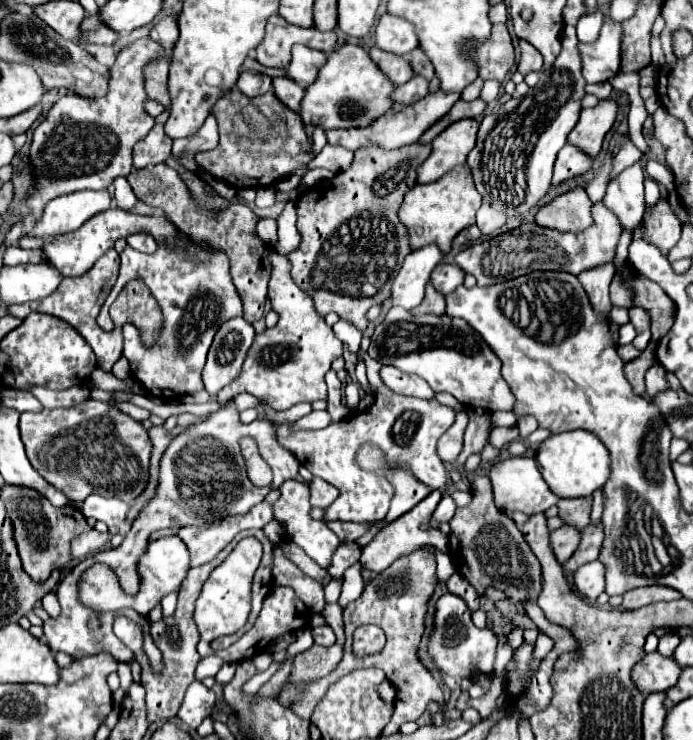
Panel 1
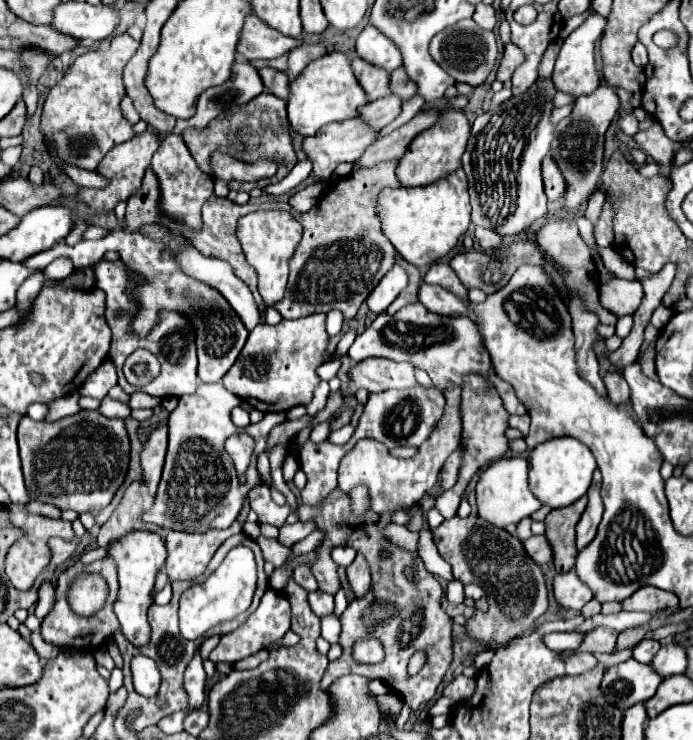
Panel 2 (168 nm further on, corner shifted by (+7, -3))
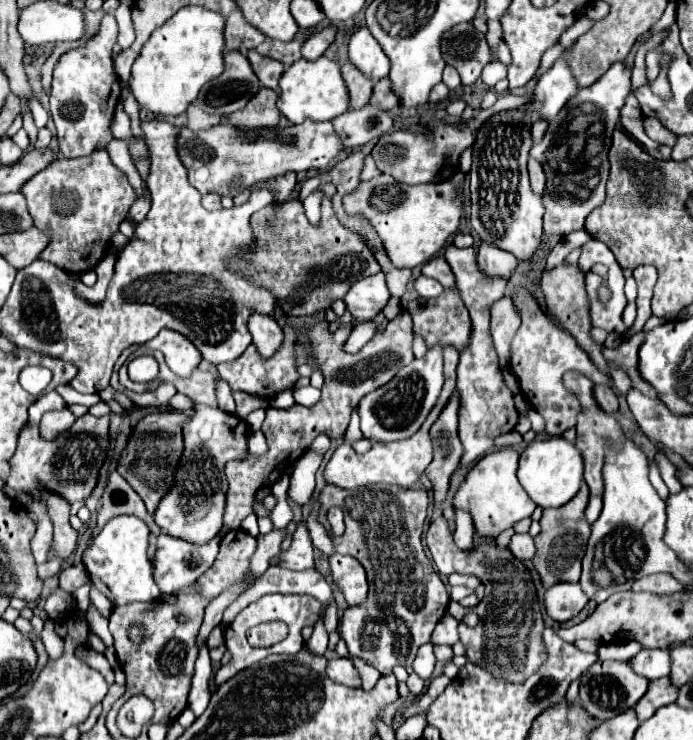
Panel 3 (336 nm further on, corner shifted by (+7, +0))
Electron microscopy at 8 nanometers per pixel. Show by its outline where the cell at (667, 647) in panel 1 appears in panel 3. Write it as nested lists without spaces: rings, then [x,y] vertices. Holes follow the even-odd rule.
[[[616,642],[616,644],[604,644],[598,650],[598,656],[602,660],[630,660],[632,656],[636,656],[636,652],[640,652],[642,648],[638,646],[638,642]]]

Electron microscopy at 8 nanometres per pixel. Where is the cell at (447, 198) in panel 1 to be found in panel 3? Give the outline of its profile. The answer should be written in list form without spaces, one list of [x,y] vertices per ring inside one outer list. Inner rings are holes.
[[[382,174],[368,182],[360,182],[358,190],[344,198],[344,208],[350,214],[362,212],[370,220],[370,224],[382,238],[394,266],[416,268],[428,262],[458,232],[464,212],[464,200],[466,194],[460,192],[450,180],[408,186],[396,182],[388,174]]]

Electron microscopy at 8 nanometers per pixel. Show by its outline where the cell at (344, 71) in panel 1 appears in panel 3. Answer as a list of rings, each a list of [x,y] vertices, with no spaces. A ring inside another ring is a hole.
[[[320,56],[318,60],[312,62],[300,58],[280,78],[278,110],[292,124],[300,124],[304,120],[314,120],[314,122],[334,120],[344,110],[348,110],[348,106],[350,106],[350,98],[348,98],[348,88],[344,86],[344,78],[340,74],[340,64],[326,56]]]

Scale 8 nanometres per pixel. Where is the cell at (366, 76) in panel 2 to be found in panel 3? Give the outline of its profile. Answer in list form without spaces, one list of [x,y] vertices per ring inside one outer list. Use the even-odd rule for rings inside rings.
[[[350,62],[342,66],[342,76],[350,90],[350,108],[366,106],[370,102],[374,82],[370,78],[364,78],[364,74],[360,74],[360,70],[356,70],[356,66],[352,66]]]

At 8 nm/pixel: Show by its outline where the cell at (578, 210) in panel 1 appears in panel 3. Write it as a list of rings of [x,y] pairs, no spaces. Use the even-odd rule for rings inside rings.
[[[562,262],[558,266],[554,266],[552,270],[544,272],[542,282],[540,282],[542,292],[546,294],[546,308],[548,312],[560,320],[560,324],[576,338],[578,346],[590,356],[590,360],[598,366],[598,370],[606,372],[606,360],[602,356],[602,346],[596,344],[590,336],[592,330],[592,320],[590,320],[590,302],[588,302],[588,292],[586,292],[586,284],[584,284],[584,272],[580,270],[578,264],[568,264]]]

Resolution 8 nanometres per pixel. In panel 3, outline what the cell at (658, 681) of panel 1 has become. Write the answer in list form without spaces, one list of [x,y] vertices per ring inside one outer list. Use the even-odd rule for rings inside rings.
[[[618,660],[596,662],[594,666],[590,666],[588,674],[582,678],[580,702],[590,716],[604,722],[616,714],[622,714],[624,710],[634,708],[638,700],[648,692],[648,686],[650,686],[650,680],[636,674],[632,666],[628,666],[628,662],[618,662]]]

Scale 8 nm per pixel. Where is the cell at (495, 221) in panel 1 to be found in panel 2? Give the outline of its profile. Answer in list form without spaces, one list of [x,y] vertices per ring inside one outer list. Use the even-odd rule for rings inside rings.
[[[476,227],[476,241],[482,251],[496,251],[502,247],[502,237],[484,227]]]

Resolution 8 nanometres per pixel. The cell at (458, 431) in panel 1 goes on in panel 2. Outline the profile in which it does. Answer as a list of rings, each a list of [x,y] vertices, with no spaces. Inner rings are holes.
[[[452,383],[448,387],[448,391],[444,393],[444,397],[446,397],[444,415],[436,423],[436,427],[430,433],[430,437],[418,447],[418,453],[414,457],[410,457],[410,459],[396,459],[378,441],[362,439],[340,461],[338,487],[344,489],[344,493],[350,493],[358,485],[368,487],[370,497],[372,497],[372,505],[374,505],[374,511],[376,513],[380,513],[380,511],[392,511],[396,507],[416,505],[422,499],[422,495],[428,493],[432,485],[438,482],[440,467],[444,465],[446,457],[452,451],[456,451],[458,441],[460,441],[460,429],[462,429],[460,411],[458,411],[458,405],[460,405],[460,387]]]

